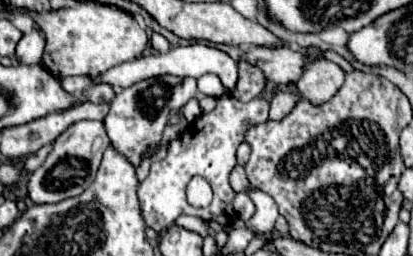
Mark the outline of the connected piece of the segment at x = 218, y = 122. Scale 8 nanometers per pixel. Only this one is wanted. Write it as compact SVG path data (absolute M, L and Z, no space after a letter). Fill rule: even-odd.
M221 96L217 100L217 106L209 114L201 114L193 124L187 126L187 130L181 134L181 138L173 140L167 148L167 156L161 160L153 160L149 176L139 186L139 206L143 220L149 228L155 232L167 230L173 226L175 218L179 214L191 214L199 216L205 222L213 220L225 226L225 216L235 218L233 210L233 198L235 190L229 184L229 174L233 172L237 160L235 152L237 146L243 142L243 132L247 124L259 124L269 120L269 102L261 96L253 98L251 102L243 104L233 96ZM199 174L203 176L211 188L213 188L213 202L207 208L193 208L185 198L185 188L189 180Z

